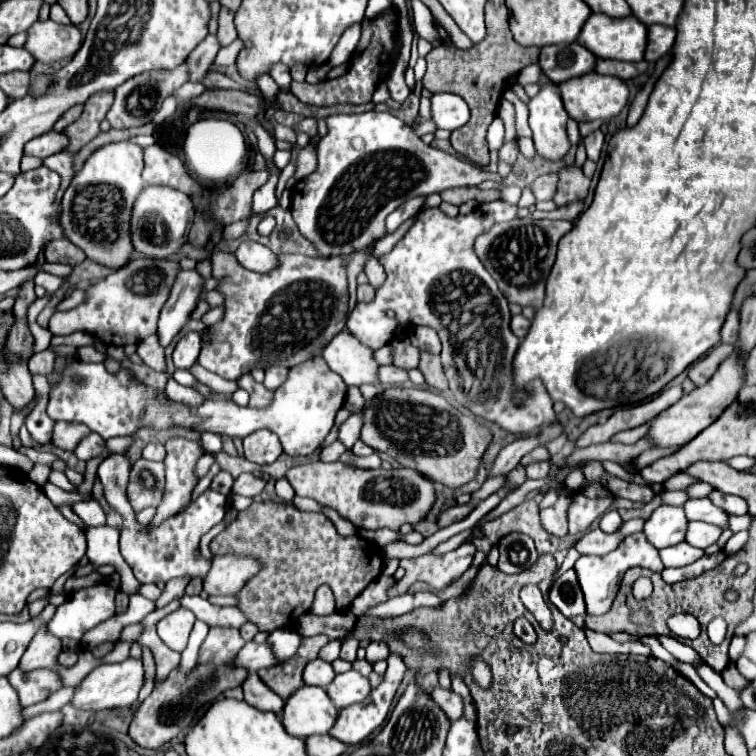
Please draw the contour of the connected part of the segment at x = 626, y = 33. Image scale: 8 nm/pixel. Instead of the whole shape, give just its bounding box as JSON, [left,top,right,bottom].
[578,14,646,62]

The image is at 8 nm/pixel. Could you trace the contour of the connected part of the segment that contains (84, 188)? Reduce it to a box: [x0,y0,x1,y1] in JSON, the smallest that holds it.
[62,140,142,268]

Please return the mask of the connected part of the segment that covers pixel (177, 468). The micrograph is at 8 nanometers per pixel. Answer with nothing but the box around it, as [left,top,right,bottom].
[150,438,202,526]

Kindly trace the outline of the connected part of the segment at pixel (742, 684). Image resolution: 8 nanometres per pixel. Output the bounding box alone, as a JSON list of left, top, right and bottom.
[722,664,750,692]

